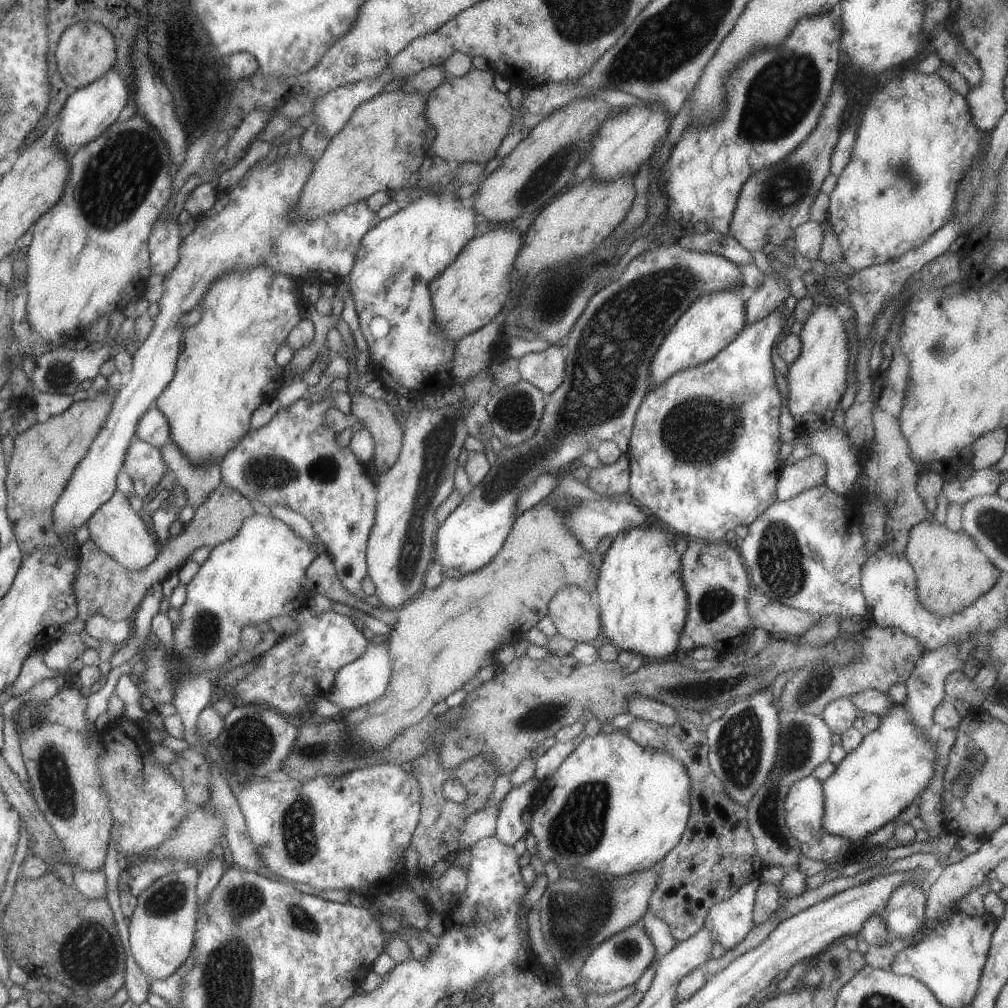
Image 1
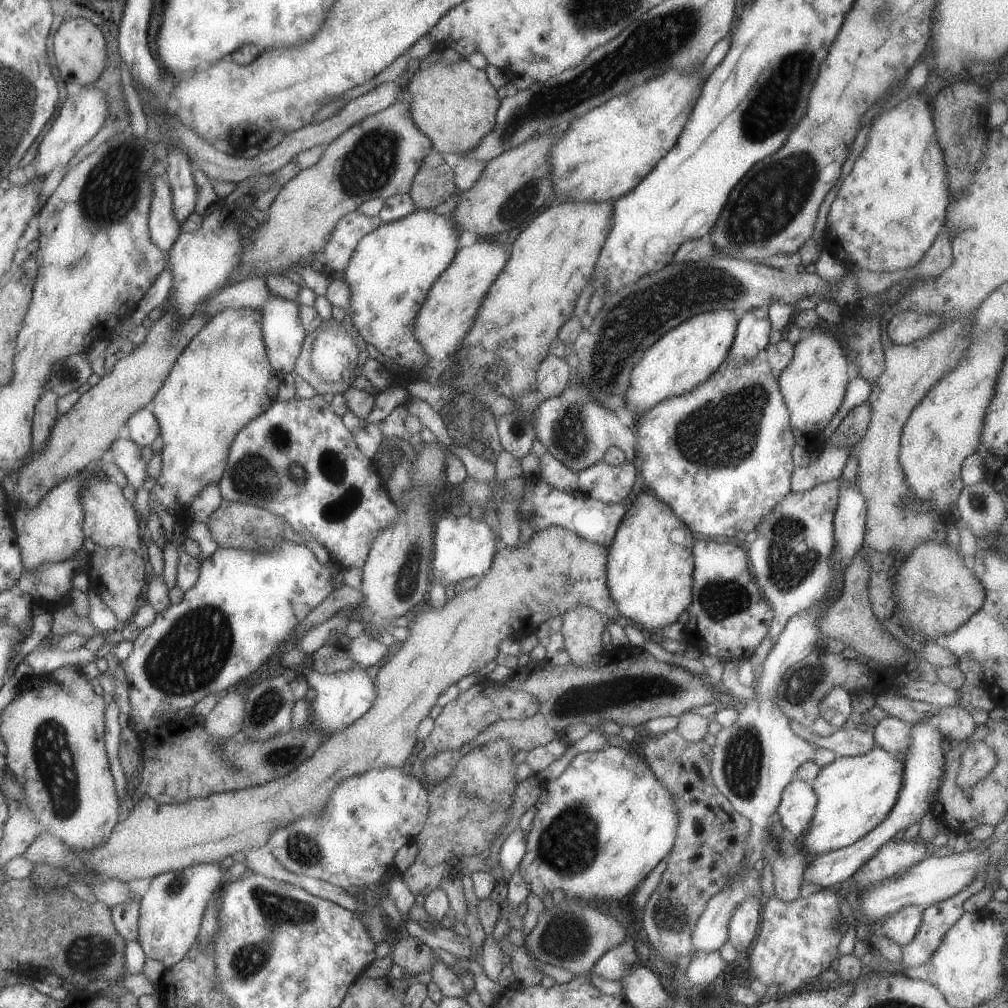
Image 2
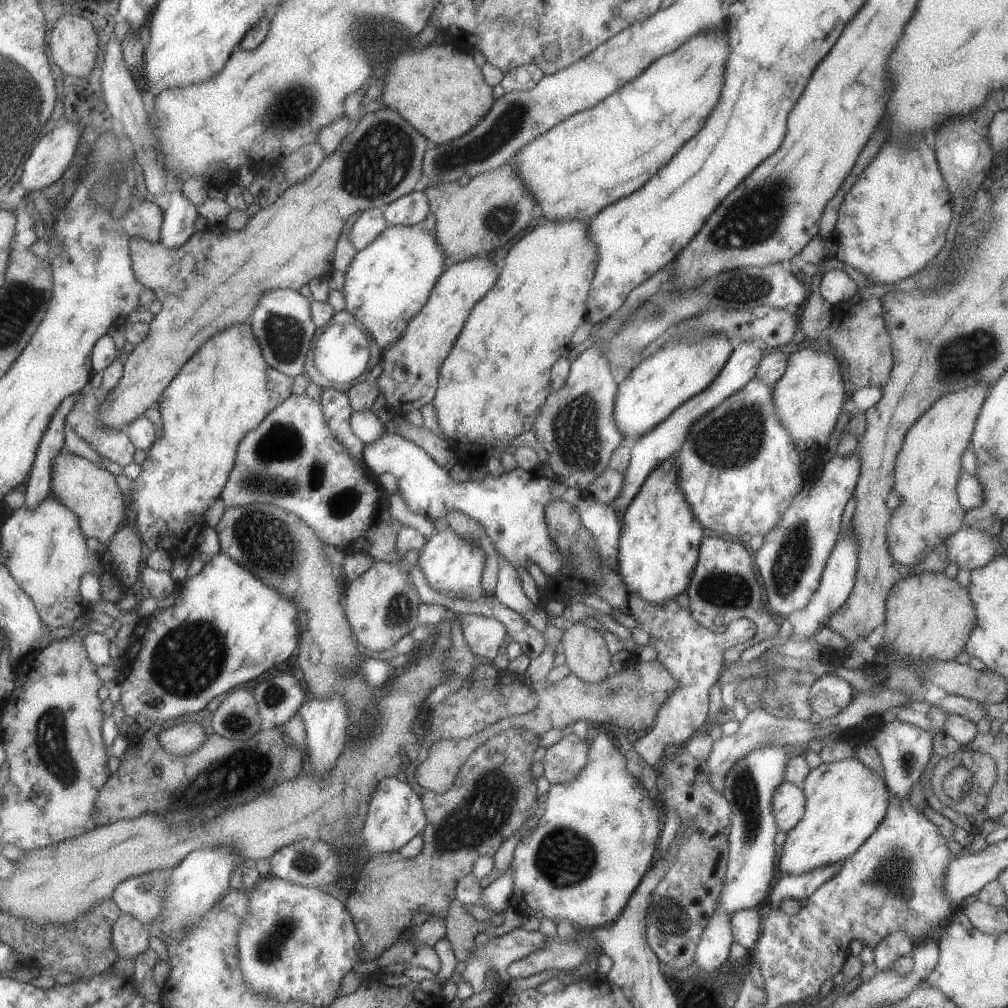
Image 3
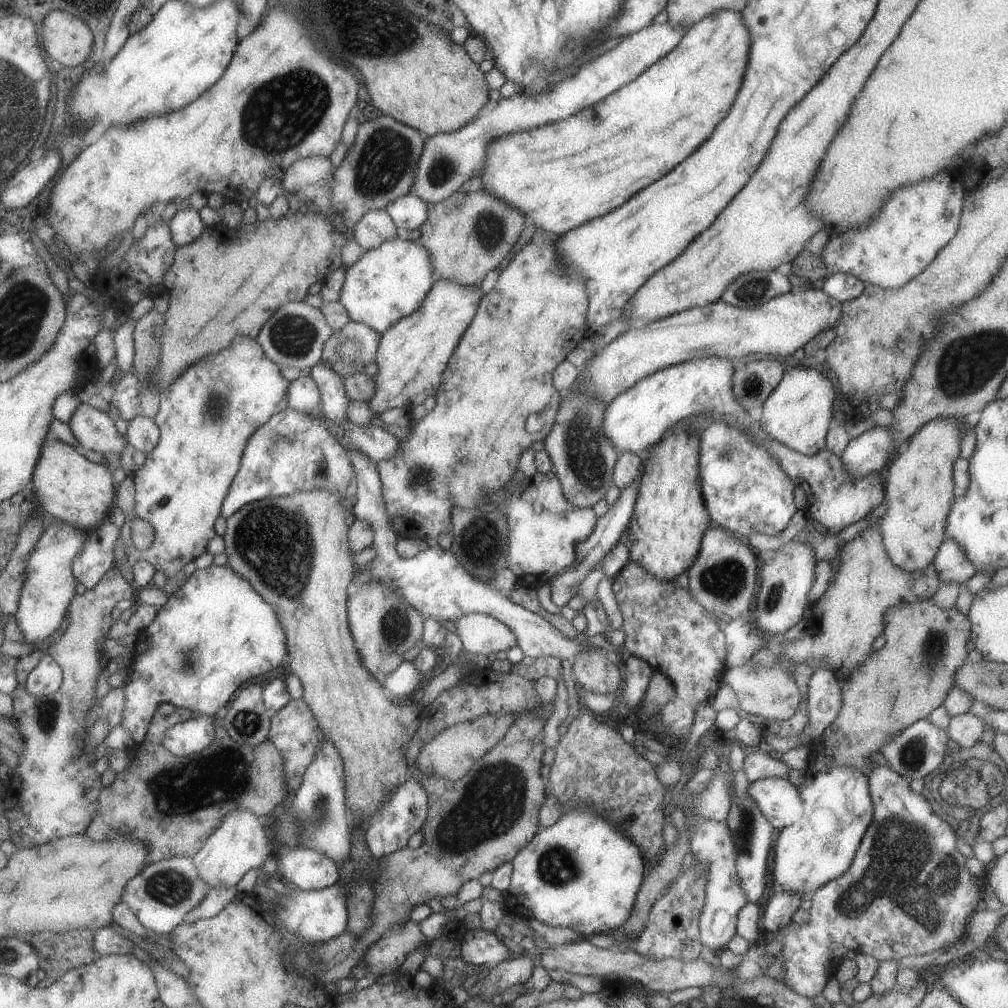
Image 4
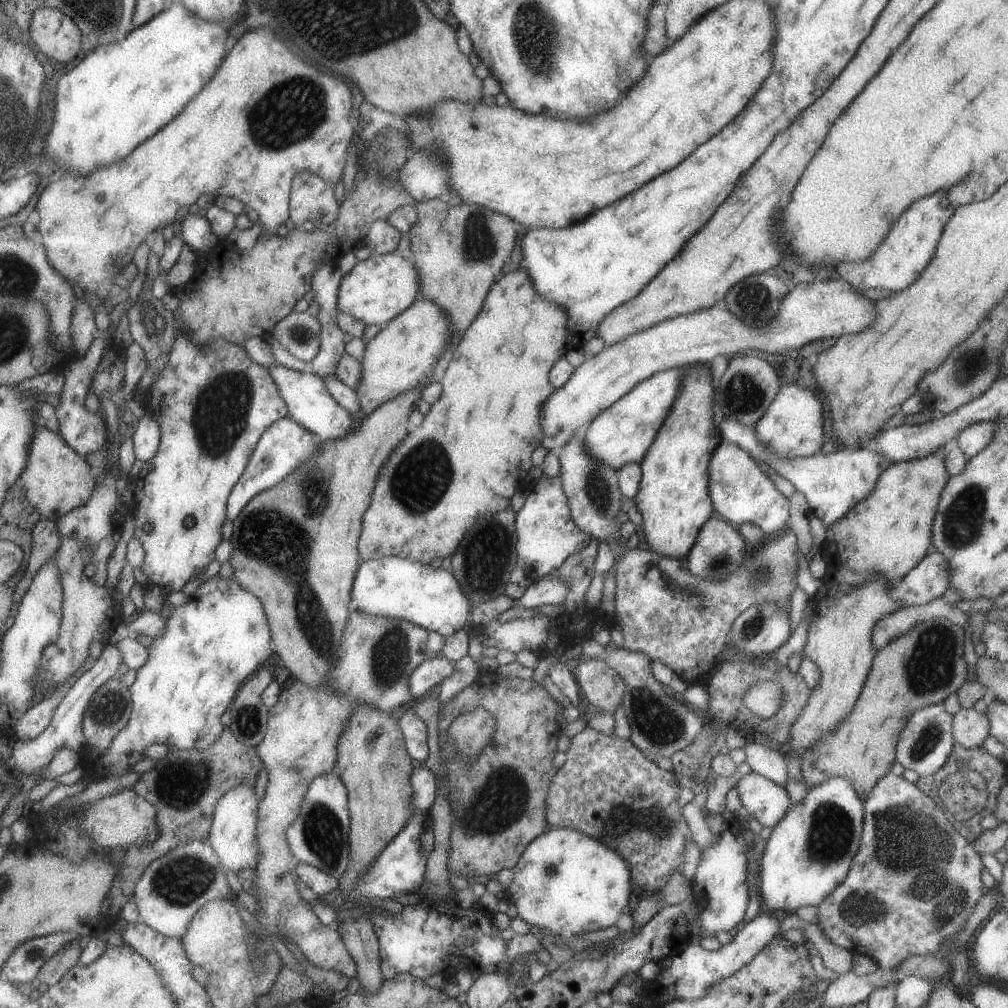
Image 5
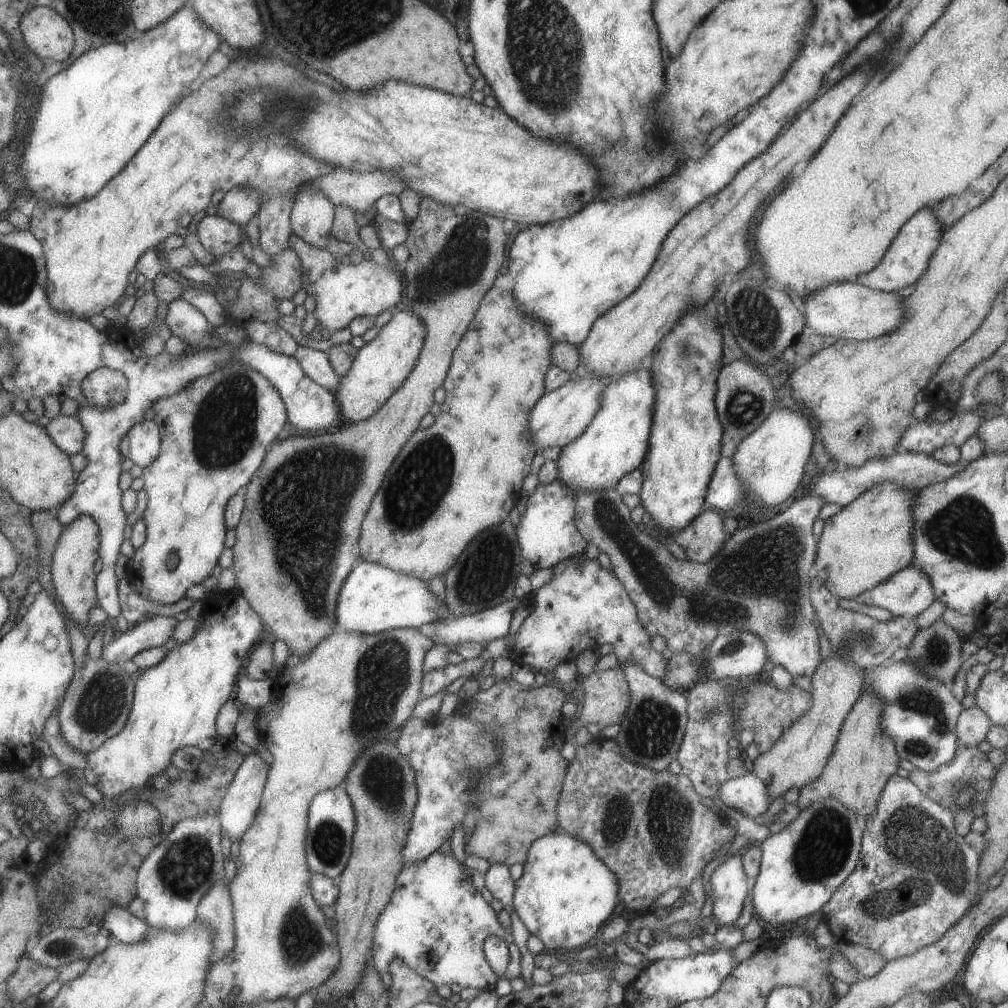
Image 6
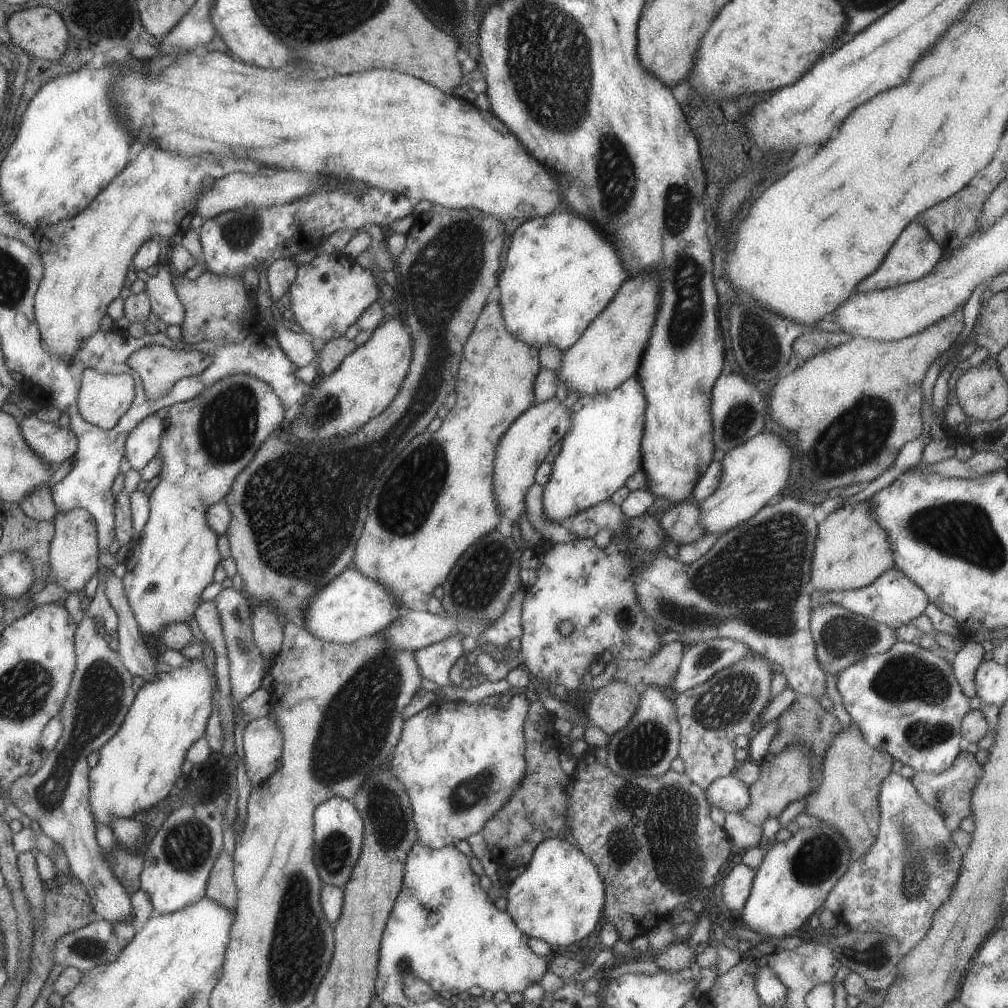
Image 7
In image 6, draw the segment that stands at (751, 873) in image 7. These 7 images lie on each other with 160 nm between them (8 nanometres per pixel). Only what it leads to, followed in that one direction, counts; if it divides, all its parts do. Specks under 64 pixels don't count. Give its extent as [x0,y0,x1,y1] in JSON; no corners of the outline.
[709,851,747,927]

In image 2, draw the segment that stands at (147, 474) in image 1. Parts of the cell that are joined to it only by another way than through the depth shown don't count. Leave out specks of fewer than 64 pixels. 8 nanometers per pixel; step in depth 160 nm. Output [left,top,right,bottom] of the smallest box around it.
[108,439,146,488]

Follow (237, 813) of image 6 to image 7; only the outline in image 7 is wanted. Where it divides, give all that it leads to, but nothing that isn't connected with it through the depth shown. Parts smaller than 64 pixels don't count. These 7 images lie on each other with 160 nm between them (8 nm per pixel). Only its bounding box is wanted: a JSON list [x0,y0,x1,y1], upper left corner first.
[241,715,282,789]

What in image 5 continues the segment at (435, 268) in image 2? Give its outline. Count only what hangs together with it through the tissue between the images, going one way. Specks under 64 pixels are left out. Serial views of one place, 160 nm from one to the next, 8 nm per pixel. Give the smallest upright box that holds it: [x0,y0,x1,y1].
[336,251,419,329]

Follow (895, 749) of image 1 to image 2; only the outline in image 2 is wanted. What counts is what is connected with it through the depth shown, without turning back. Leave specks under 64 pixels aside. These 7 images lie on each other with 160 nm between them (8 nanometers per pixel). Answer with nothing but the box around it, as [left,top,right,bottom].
[799,744,904,855]

